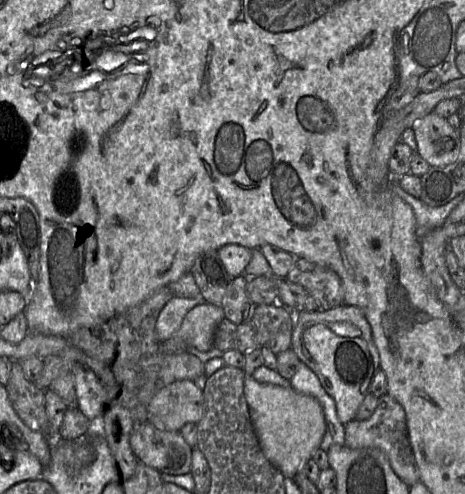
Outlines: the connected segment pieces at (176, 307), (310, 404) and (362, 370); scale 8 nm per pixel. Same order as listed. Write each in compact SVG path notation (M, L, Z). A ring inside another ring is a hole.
M173 297L161 310L157 323L156 334L160 341L167 340L175 335L181 327L187 313L199 304L205 304L203 297L194 299Z
M245 375L244 393L251 421L260 448L285 478L293 478L320 448L327 424L323 408L314 396L295 391L292 387L260 383L252 375Z
M341 305L330 310L295 312L291 349L317 375L326 392L334 399L341 423L345 425L354 420L380 366L371 326L363 311L356 306Z

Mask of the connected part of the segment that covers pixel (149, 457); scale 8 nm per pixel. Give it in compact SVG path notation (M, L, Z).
M151 422L134 425L130 446L140 463L160 473L180 475L191 472L192 447L180 432L160 430Z

